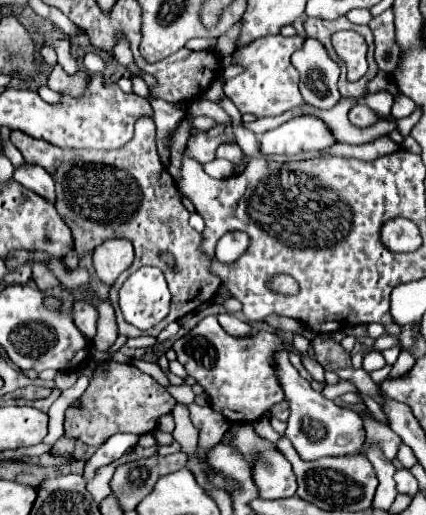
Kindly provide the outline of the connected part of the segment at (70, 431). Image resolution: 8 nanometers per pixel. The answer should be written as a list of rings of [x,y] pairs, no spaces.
[[[106,362],[104,368],[94,370],[86,392],[78,406],[70,406],[64,414],[64,436],[82,440],[88,446],[102,446],[112,434],[132,432],[148,434],[158,426],[158,418],[172,410],[176,400],[152,376],[140,372],[132,364]]]

